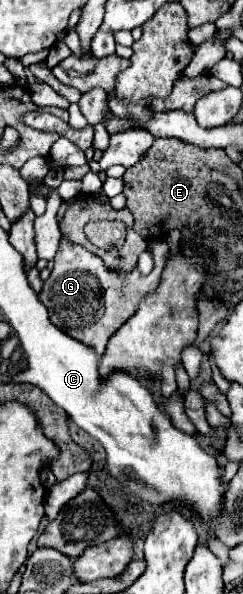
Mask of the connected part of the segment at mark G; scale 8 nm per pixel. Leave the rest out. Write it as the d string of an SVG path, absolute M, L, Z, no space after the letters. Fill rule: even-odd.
M62 236L58 244L58 252L54 256L54 268L50 276L44 280L38 298L48 308L50 322L54 326L58 326L68 336L82 340L82 344L92 346L96 350L96 356L100 358L104 354L110 336L136 312L140 298L144 294L150 294L160 282L160 274L168 250L170 248L164 240L150 240L148 252L154 258L154 268L148 276L142 276L138 268L134 268L132 272L112 272L110 268L104 266L104 262L96 254L88 252L80 244L72 244ZM102 304L104 304L104 312L102 312Z

